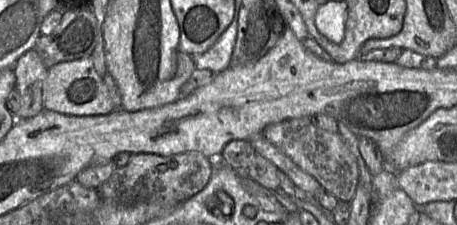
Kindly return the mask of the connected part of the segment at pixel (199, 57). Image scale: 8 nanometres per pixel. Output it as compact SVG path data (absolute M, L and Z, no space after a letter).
M238 18L233 19L217 41L205 52L193 56L197 68L206 68L214 73L221 72L231 65L231 56L237 35Z

